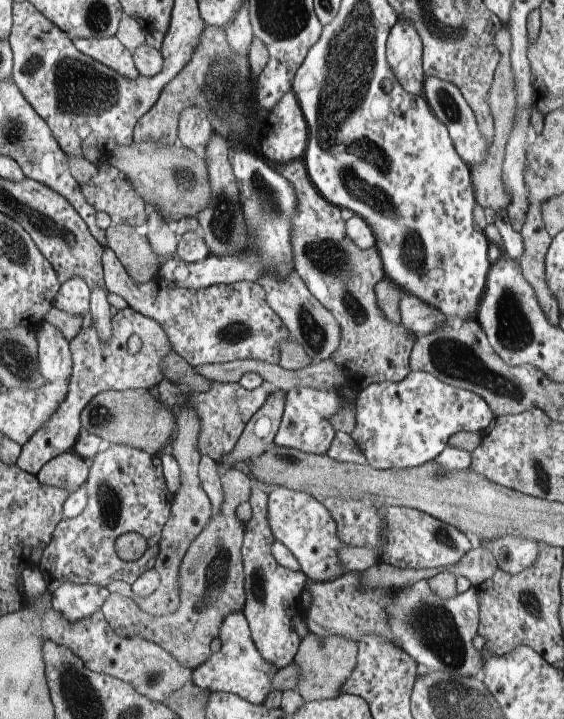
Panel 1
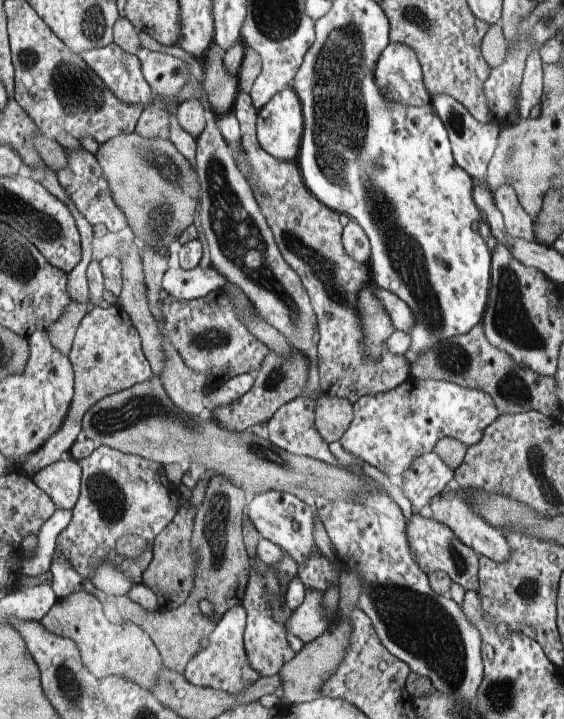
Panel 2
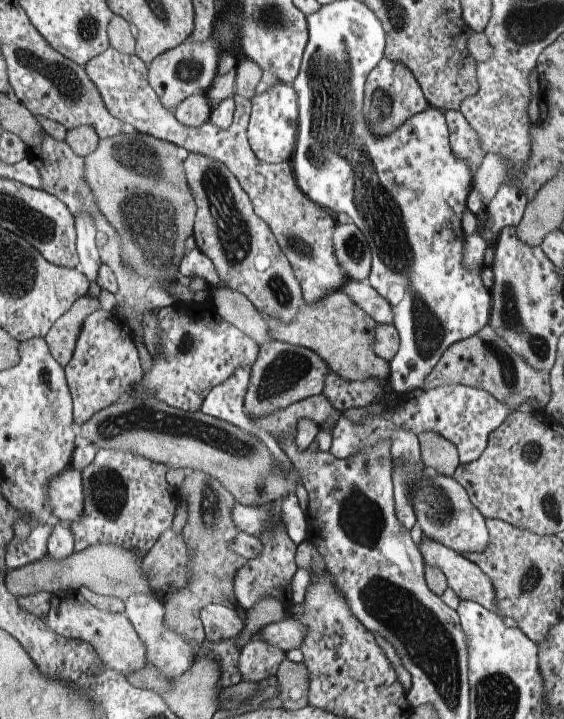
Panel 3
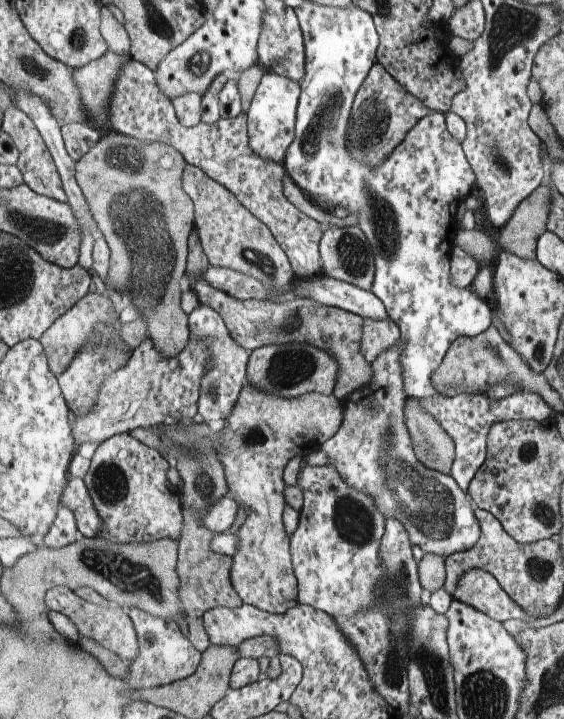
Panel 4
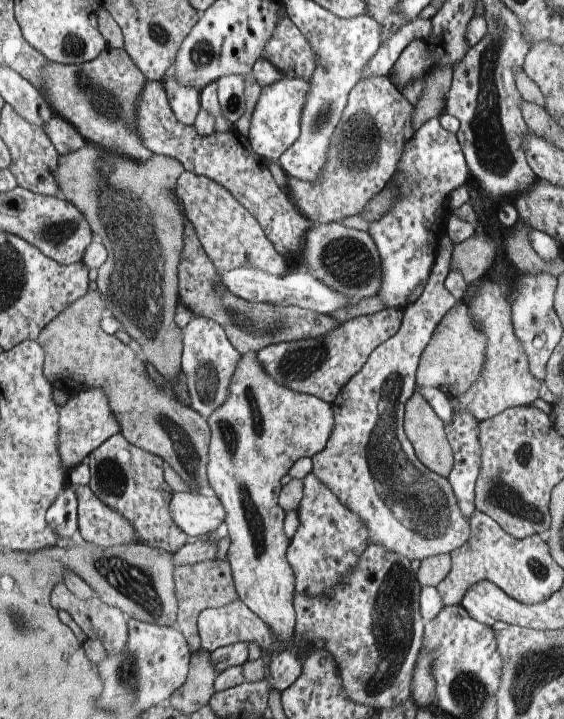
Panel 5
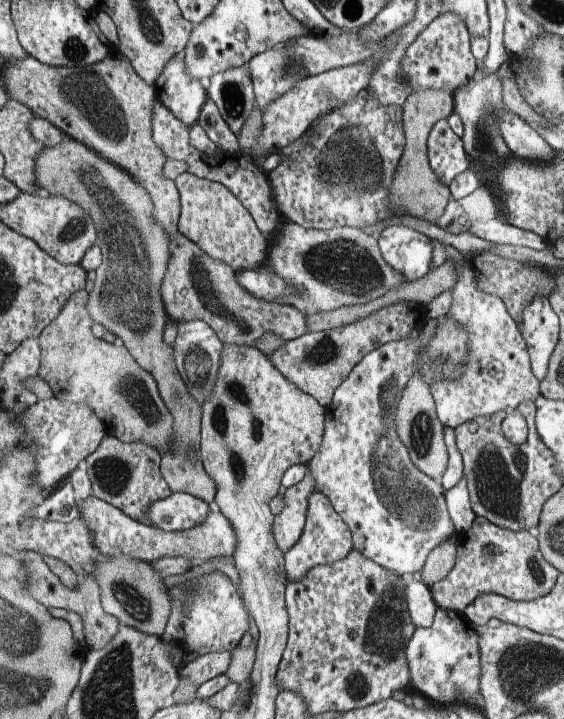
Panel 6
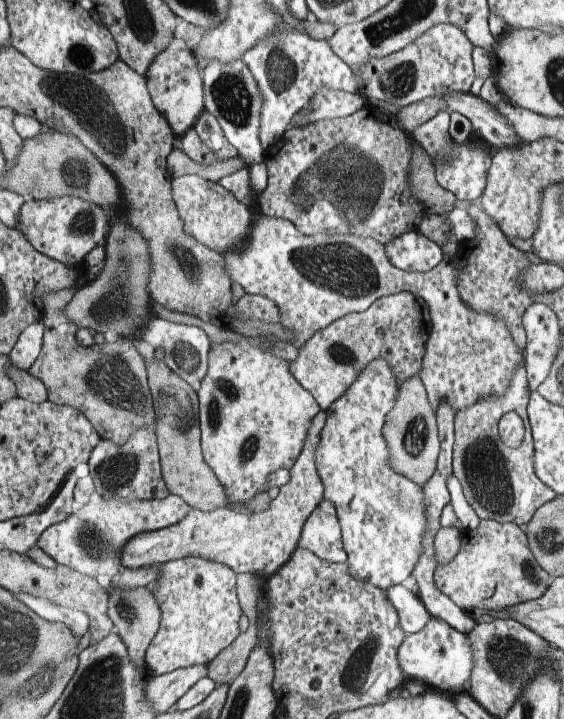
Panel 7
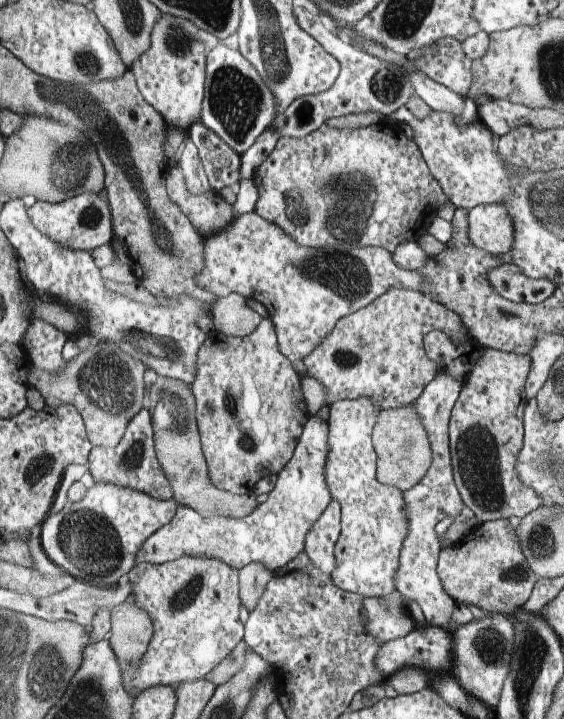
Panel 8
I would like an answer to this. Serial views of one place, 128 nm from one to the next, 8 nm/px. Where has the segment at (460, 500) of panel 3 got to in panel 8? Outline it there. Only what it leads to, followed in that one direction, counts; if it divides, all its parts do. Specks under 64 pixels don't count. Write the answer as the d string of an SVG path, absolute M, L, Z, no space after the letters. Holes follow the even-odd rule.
M371 398L342 399L330 406L328 482L332 499L342 507L342 532L337 542L337 569L333 582L337 588L367 597L385 597L395 592L400 558L408 537L410 520L406 509L405 491L398 486L381 484L376 475L376 455L373 448L373 430L382 410Z

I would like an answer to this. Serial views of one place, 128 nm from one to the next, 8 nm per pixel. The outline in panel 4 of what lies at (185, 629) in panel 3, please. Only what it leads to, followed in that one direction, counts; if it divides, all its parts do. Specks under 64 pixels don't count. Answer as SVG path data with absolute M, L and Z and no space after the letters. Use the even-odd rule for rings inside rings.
M164 424L159 428L137 428L130 432L145 445L157 449L169 458L179 469L184 487L182 510L184 514L184 530L180 536L179 552L177 552L177 574L179 574L179 602L183 621L187 622L191 642L204 653L210 647L210 636L204 625L204 615L208 610L217 607L238 607L244 602L235 592L231 580L231 569L234 557L219 555L214 552L212 542L216 534L213 529L204 525L204 516L223 497L231 495L228 474L211 439L200 439L195 449L181 447L174 439L164 432Z

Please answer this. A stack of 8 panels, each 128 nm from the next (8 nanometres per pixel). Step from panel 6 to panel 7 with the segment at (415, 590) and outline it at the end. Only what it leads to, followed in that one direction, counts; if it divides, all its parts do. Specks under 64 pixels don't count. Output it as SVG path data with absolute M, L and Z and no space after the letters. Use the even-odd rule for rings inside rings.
M403 584L389 588L387 598L399 614L399 622L406 637L420 632L432 619L419 596L415 596L415 592Z

